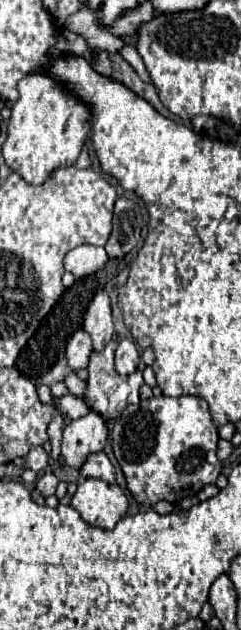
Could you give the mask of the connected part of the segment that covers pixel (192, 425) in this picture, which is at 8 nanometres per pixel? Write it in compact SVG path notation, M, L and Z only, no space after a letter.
M181 396L181 398L149 398L143 400L139 406L129 406L117 418L111 430L111 446L113 454L125 474L127 488L139 504L155 506L159 500L177 502L187 496L195 496L203 486L215 484L217 476L221 474L221 462L215 456L217 450L217 428L211 422L211 414L207 402L197 396Z

